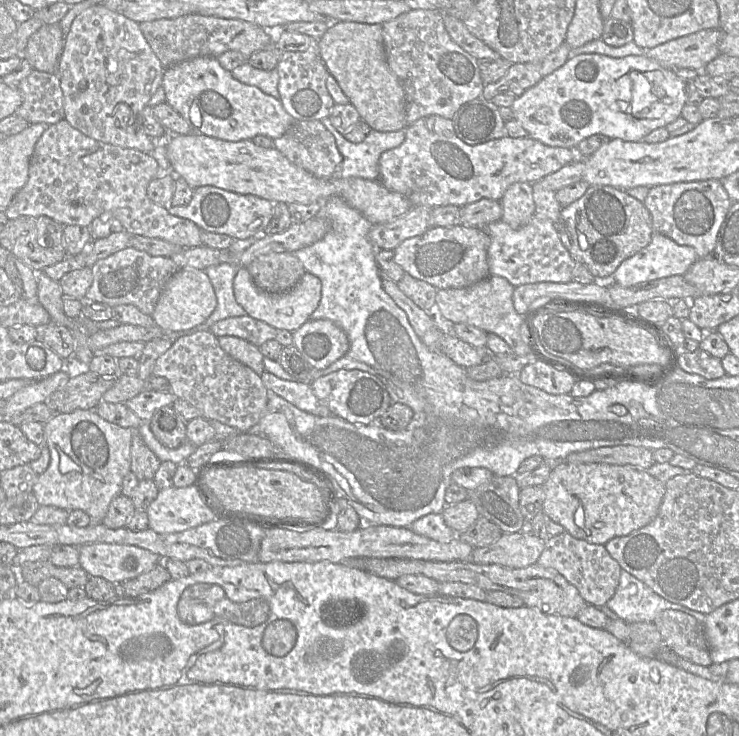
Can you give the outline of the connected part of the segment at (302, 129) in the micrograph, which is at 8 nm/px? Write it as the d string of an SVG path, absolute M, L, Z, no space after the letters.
M319 120L295 121L281 137L274 139L273 142L274 147L289 161L317 178L330 179L343 160L334 136Z

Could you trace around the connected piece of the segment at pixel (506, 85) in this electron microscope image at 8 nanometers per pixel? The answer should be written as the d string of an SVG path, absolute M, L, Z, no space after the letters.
M514 63L502 78L484 86L481 97L491 100L496 95L503 93L519 97L540 82L542 78L541 63Z

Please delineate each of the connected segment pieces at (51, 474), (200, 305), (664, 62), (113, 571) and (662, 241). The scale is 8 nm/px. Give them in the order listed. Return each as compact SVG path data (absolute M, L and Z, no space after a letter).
M75 410L71 413L56 413L44 424L45 444L49 448L50 462L33 486L32 494L43 506L54 506L68 512L82 510L94 523L105 518L113 498L122 494L124 477L131 472L131 430L110 423L95 410Z
M183 268L178 270L165 284L151 317L155 324L164 330L190 330L202 324L216 306L215 291L205 271Z
M719 28L701 30L648 49L645 56L666 68L692 68L701 71L721 54L723 35Z
M92 543L78 547L79 567L90 577L104 578L112 583L123 583L127 580L152 570L162 563L162 558L147 549L138 546L115 543Z
M654 232L651 242L625 259L613 273L613 278L621 286L634 286L672 275L684 275L698 258L692 246L680 245Z

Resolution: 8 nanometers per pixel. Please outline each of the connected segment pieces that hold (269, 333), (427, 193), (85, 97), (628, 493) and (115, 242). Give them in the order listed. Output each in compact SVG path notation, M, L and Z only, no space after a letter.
M250 316L229 317L213 324L209 329L217 338L235 336L260 347L277 336L277 329Z
M429 115L405 128L405 140L398 147L383 152L379 158L378 180L389 190L406 197L413 206L436 208L446 205L464 207L483 198L500 201L509 186L516 182L533 184L577 159L576 151L548 146L531 137L505 136L481 144L470 145L459 139L452 119Z
M102 4L91 6L78 14L73 20L70 29L65 36L64 48L59 60L58 77L60 79L60 86L63 93L65 119L74 128L95 140L110 143L120 147L134 148L142 152L151 153L151 151L154 150L155 145L152 138L147 135L144 129L143 111L144 108L149 104L149 101L156 90L162 86L164 70L165 68L144 37L139 23L125 17L122 14L109 10Z
M554 462L543 484L543 512L563 526L570 535L591 544L605 545L614 537L626 536L652 522L661 506L666 483L652 477L646 470L631 465L572 464Z
M126 230L111 233L99 239L91 239L83 250L74 256L75 261L82 267L91 267L97 261L130 247L132 234Z

